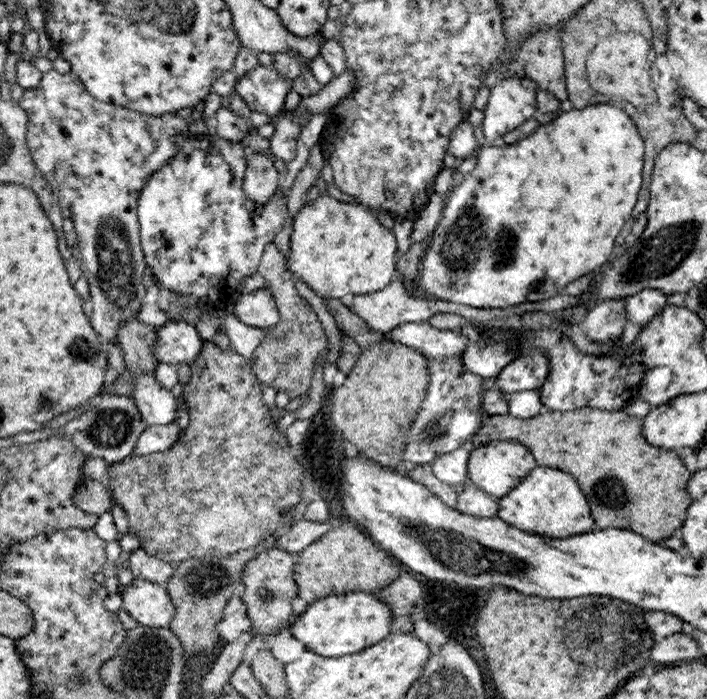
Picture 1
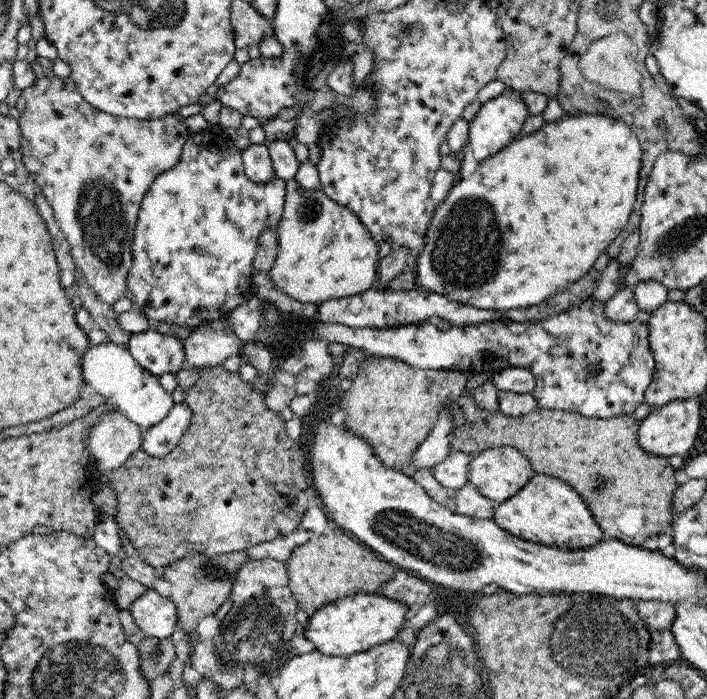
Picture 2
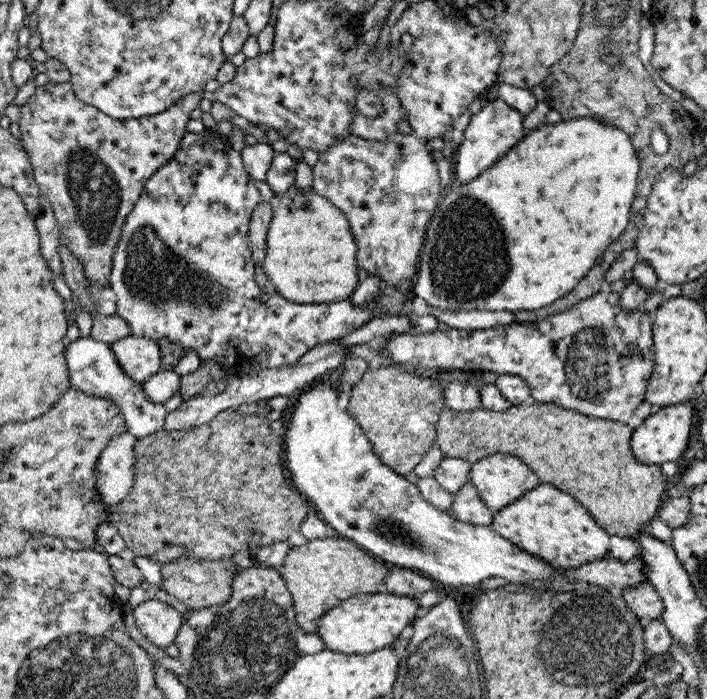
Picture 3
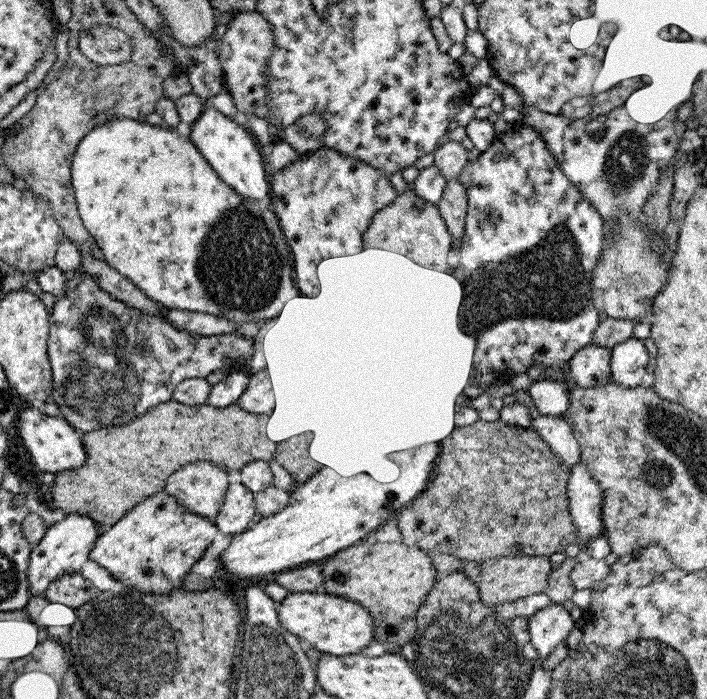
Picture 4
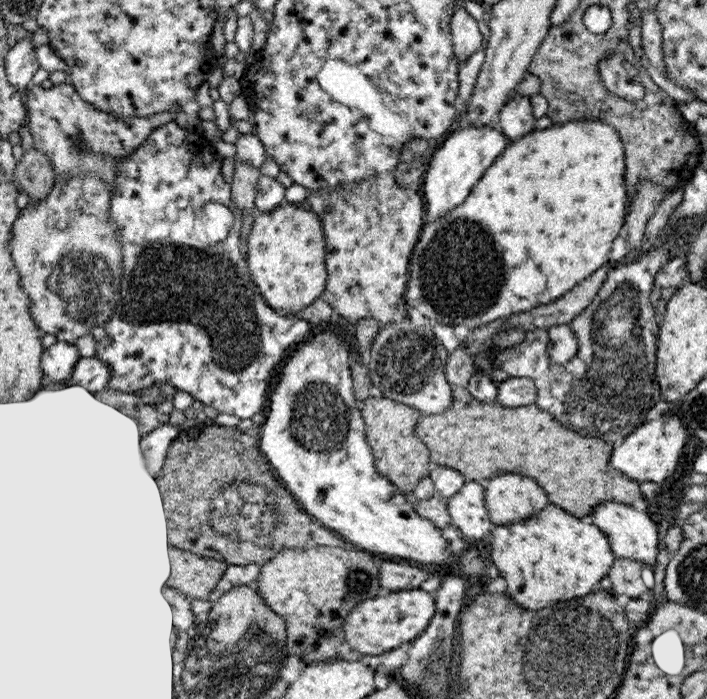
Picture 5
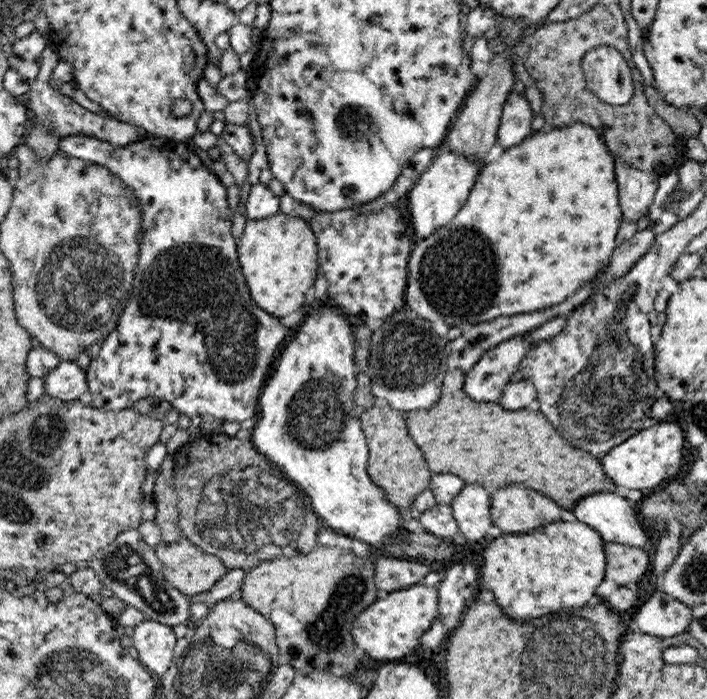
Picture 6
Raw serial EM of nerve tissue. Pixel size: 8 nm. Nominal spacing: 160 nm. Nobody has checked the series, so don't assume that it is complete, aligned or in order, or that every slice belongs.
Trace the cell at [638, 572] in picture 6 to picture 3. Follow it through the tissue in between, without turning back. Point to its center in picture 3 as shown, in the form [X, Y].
[643, 600]

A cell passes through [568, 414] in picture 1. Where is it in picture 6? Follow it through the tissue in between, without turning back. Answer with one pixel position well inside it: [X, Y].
[493, 447]

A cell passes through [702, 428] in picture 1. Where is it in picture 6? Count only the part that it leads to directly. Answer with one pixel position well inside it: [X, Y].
[643, 461]

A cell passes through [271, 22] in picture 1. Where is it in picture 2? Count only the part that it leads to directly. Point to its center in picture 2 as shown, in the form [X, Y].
[250, 29]

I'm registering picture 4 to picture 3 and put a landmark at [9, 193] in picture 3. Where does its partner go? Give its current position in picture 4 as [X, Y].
[697, 193]

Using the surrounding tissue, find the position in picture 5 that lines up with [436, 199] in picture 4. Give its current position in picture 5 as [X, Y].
[270, 199]

